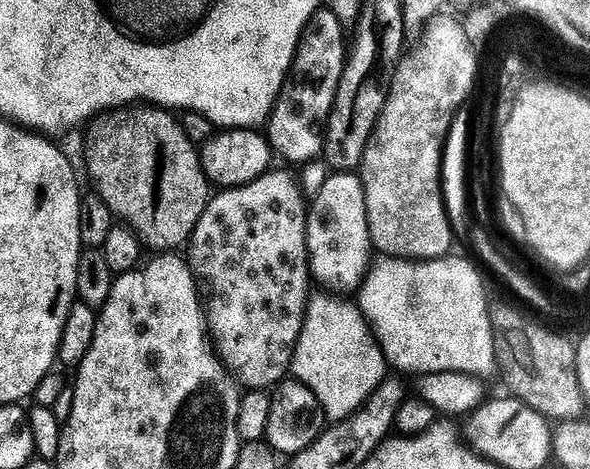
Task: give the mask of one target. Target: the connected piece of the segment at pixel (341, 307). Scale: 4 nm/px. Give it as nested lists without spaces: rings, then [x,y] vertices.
[[[316,297],[304,313],[304,326],[300,329],[300,338],[296,341],[296,350],[292,353],[291,376],[306,386],[314,394],[321,410],[332,416],[333,422],[351,417],[357,409],[368,401],[369,397],[385,384],[384,376],[390,373],[390,366],[380,348],[369,324],[355,304],[347,305],[336,297]]]

